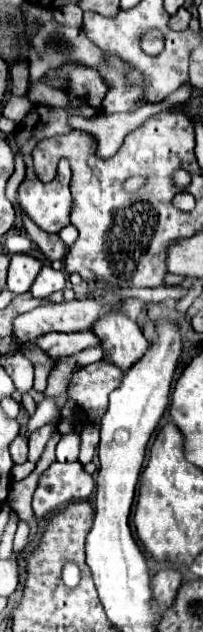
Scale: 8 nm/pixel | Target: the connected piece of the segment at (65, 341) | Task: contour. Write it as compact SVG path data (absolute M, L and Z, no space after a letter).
M79 331L79 333L49 333L41 339L35 339L31 345L39 345L43 351L47 351L53 359L67 357L77 351L83 351L87 347L99 347L99 339L93 331Z

